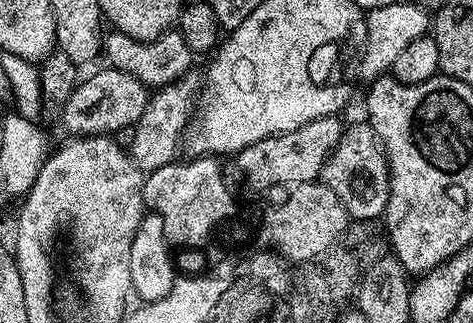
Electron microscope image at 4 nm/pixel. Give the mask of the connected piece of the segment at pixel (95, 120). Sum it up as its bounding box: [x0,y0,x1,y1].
[62,68,148,136]

